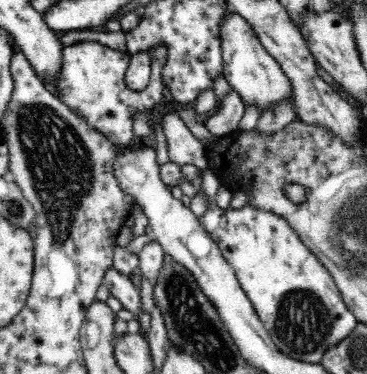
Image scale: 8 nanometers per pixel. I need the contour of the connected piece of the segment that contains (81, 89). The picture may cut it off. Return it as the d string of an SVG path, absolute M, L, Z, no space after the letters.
M79 41L65 46L62 68L57 76L45 85L54 91L64 104L79 114L94 129L101 132L113 144L130 146L137 142L133 130L133 119L137 113L149 111L163 98L163 73L167 50L165 46L153 47L149 52L150 81L140 90L127 86L125 73L130 65L129 51L111 49L99 42Z

